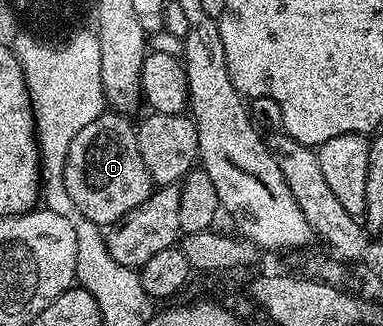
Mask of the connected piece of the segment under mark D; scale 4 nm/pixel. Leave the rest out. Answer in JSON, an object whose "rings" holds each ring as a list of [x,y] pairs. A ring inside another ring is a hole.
{"rings":[[[114,110],[104,111],[103,115],[93,118],[89,126],[85,126],[69,144],[69,154],[65,158],[65,190],[69,190],[69,198],[73,198],[73,206],[86,218],[100,226],[114,226],[122,220],[129,210],[141,206],[145,198],[149,198],[153,191],[151,175],[145,170],[145,162],[141,162],[141,150],[137,146],[135,137],[136,125],[130,124],[126,115]]]}

